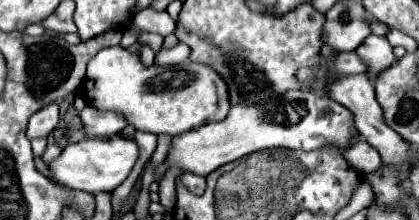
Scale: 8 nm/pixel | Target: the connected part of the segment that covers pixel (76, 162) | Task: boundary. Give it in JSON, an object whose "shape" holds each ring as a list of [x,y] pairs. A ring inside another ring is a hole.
{"shape":[[[112,137],[112,139],[86,139],[80,143],[68,143],[60,157],[50,165],[52,169],[52,179],[56,183],[62,183],[70,189],[76,191],[86,191],[86,193],[112,193],[124,179],[130,175],[134,163],[138,161],[140,149],[134,139],[122,139],[122,137]]]}

